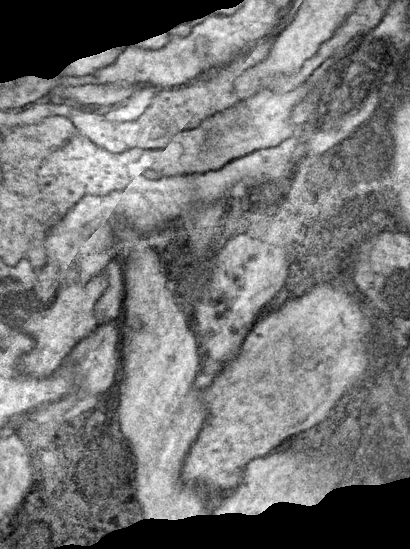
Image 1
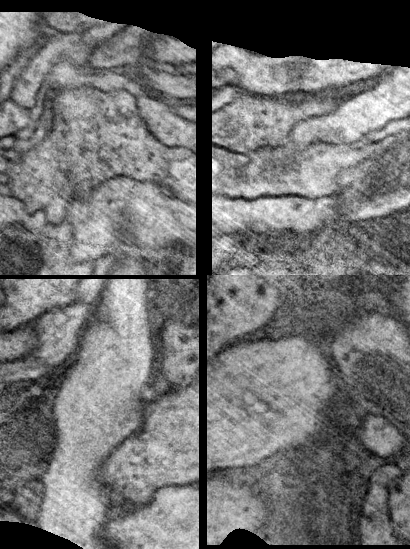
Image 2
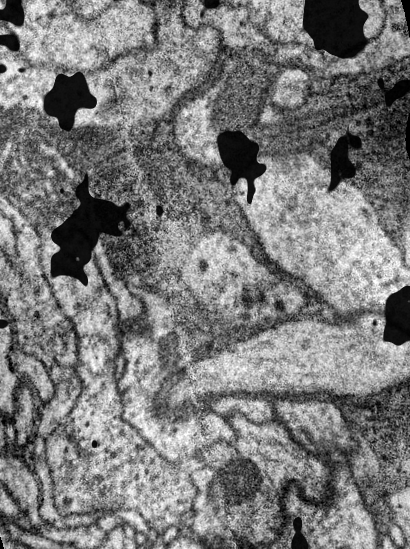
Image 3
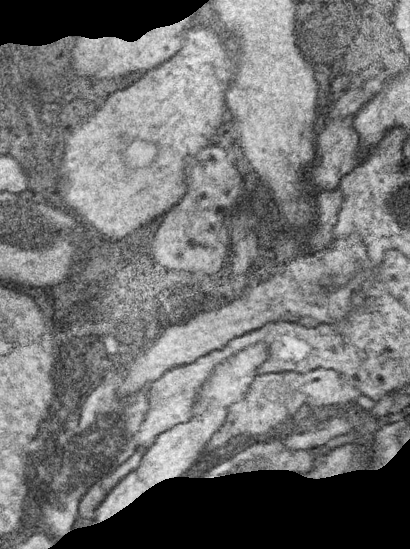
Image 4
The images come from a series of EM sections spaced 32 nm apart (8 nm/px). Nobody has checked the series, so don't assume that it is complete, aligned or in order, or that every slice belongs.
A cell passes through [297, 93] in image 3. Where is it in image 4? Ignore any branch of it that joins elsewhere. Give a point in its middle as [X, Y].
[2, 174]

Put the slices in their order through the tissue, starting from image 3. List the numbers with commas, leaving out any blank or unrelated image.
3, 1, 2, 4

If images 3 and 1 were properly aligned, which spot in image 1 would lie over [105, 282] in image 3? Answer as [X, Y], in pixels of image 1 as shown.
[237, 159]

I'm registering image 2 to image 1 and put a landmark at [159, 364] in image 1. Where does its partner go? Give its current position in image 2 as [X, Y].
[111, 362]

